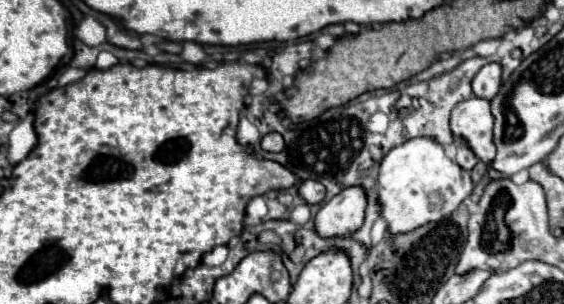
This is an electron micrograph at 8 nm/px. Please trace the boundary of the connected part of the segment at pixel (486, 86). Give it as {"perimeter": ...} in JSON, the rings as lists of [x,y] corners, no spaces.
{"perimeter":[[[488,63],[484,65],[474,81],[472,81],[472,89],[474,89],[474,95],[478,97],[486,97],[486,99],[492,99],[498,89],[500,89],[500,81],[502,81],[502,65],[498,63]]]}

